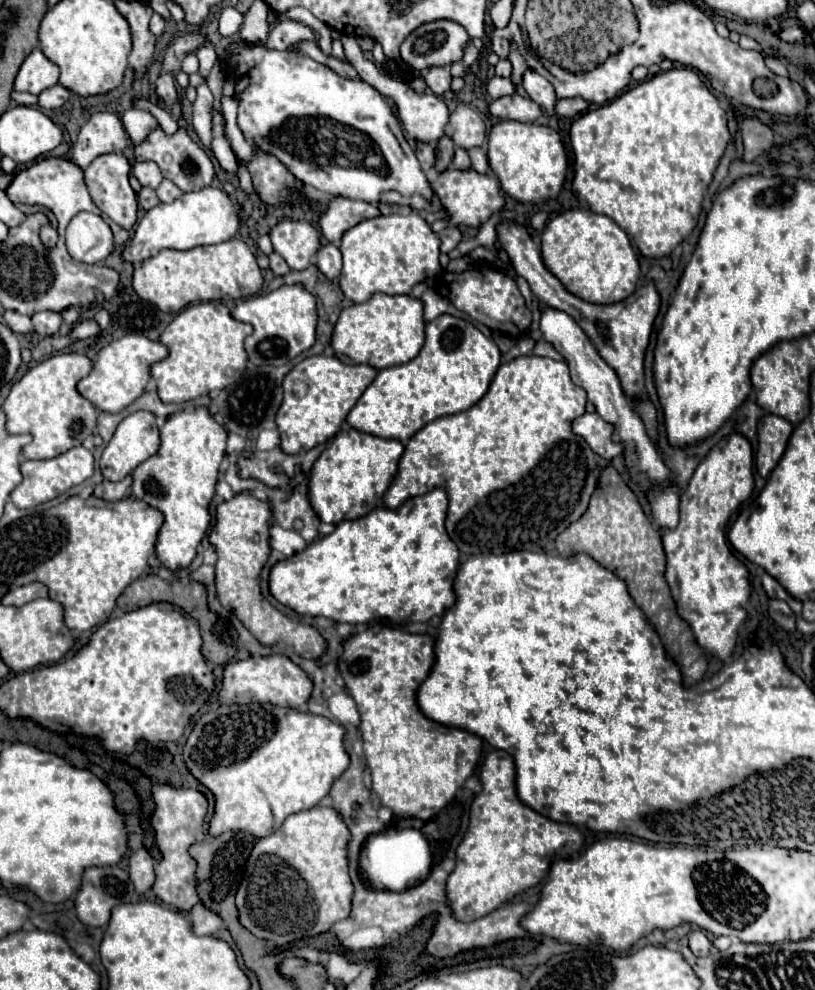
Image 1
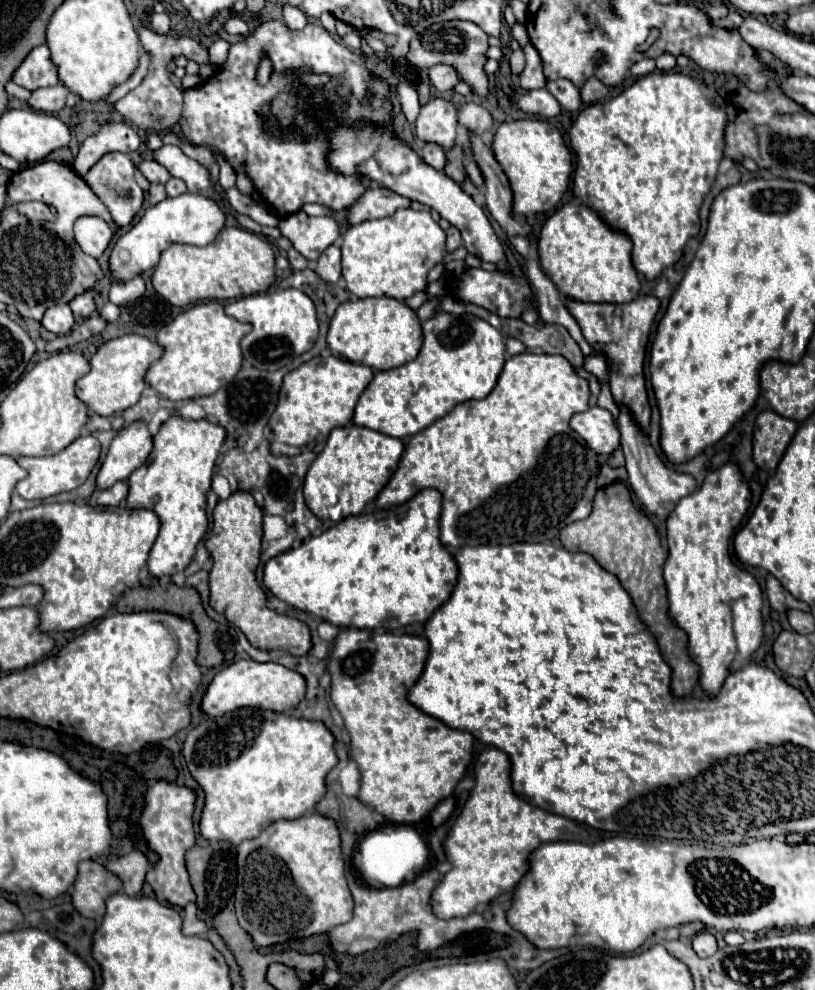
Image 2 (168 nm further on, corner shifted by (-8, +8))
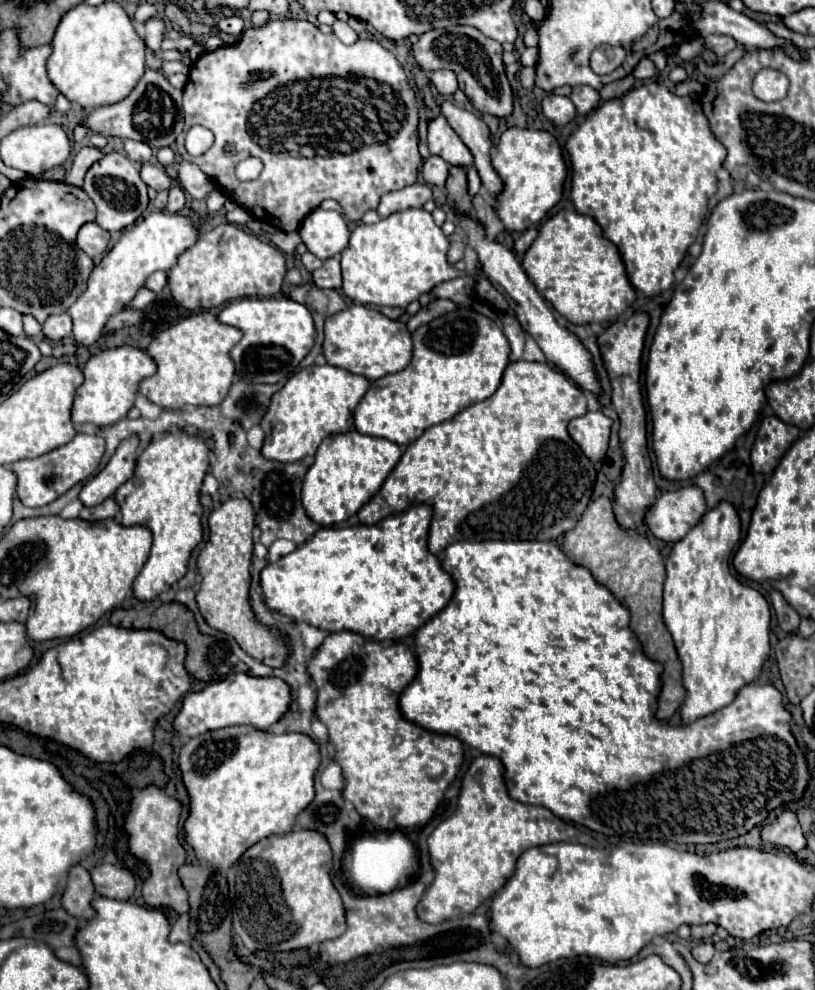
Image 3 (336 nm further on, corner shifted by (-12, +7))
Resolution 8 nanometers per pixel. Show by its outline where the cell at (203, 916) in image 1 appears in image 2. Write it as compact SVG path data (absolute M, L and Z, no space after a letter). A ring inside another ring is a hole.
M187 904L183 908L183 932L187 936L205 936L209 932L209 926L197 916L197 904Z

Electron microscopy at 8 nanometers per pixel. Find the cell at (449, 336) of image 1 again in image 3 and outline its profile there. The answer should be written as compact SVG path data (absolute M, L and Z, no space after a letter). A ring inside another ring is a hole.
M459 307L465 313L449 313L421 325L413 335L413 359L399 373L371 381L369 391L355 407L355 429L363 435L381 437L407 445L425 429L451 419L465 407L491 397L509 363L509 341L493 319Z

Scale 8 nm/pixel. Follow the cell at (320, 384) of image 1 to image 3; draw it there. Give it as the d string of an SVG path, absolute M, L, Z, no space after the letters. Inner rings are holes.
M311 365L295 373L281 391L271 397L267 411L261 417L265 441L261 455L271 461L293 463L315 455L319 443L333 433L353 429L353 409L369 389L369 381L345 369L331 365Z

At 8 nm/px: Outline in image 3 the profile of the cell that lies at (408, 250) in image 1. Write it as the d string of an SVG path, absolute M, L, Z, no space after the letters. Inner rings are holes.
M405 209L391 213L375 225L357 225L349 247L341 253L343 293L361 305L407 307L411 301L429 293L435 285L459 277L459 271L447 263L449 239L435 225L431 213L423 209Z

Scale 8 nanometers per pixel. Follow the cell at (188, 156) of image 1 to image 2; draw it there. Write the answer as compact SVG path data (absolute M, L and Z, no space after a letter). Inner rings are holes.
M173 144L161 146L159 150L153 152L153 158L159 164L163 164L171 176L181 178L187 184L189 192L201 192L201 190L207 190L213 186L209 170L203 164L199 164L197 160L185 156L179 150L179 146L173 146Z

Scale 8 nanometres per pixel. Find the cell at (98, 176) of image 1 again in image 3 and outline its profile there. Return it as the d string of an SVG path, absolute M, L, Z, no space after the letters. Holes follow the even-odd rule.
M107 153L99 161L95 161L83 183L83 191L91 197L97 209L97 225L101 225L105 231L121 231L127 225L133 225L137 217L147 209L147 185L139 177L139 167L137 163L129 161L127 157L119 153Z

